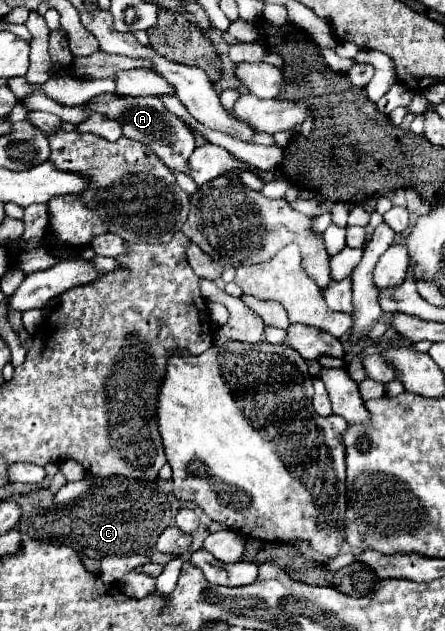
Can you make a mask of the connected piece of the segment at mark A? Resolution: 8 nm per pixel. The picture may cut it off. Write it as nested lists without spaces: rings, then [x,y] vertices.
[[[98,94],[94,96],[88,104],[86,104],[92,112],[98,112],[110,120],[118,120],[122,124],[122,136],[130,138],[130,140],[138,140],[146,146],[152,148],[152,152],[172,170],[180,170],[188,174],[188,158],[194,152],[194,138],[192,134],[186,130],[184,122],[170,114],[162,102],[154,96],[118,96],[118,94]]]

